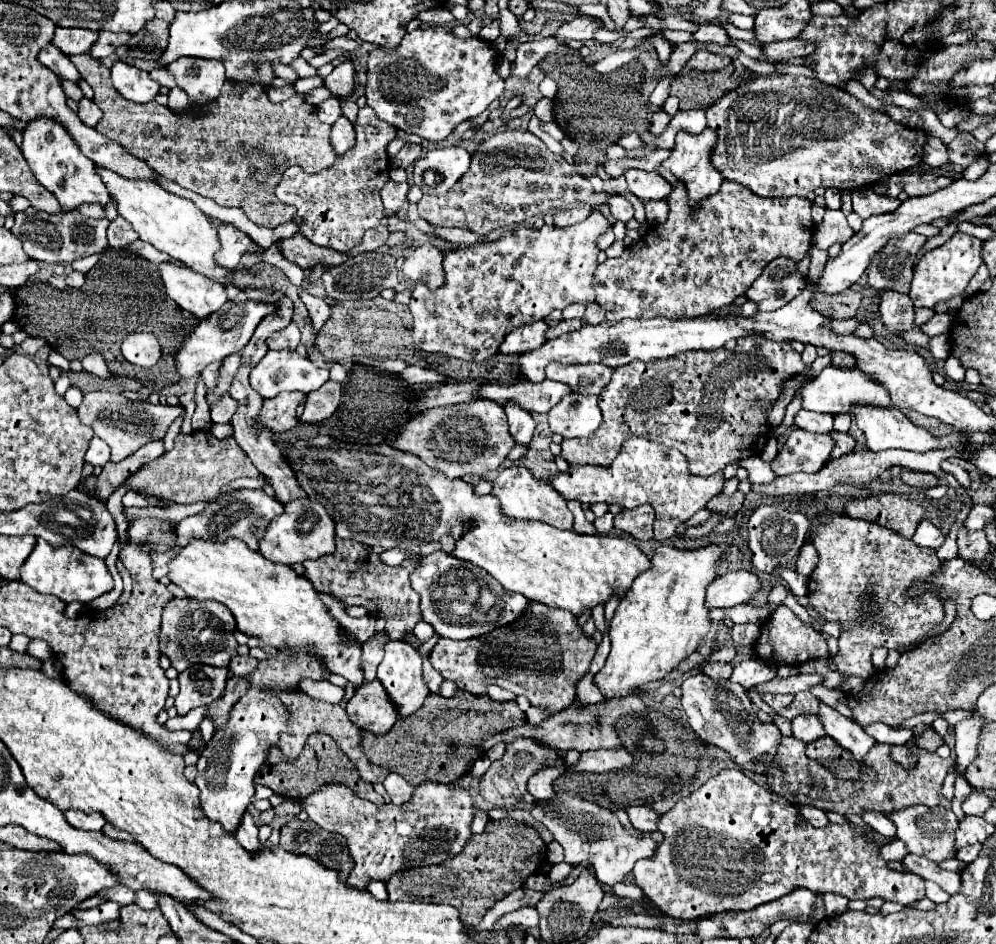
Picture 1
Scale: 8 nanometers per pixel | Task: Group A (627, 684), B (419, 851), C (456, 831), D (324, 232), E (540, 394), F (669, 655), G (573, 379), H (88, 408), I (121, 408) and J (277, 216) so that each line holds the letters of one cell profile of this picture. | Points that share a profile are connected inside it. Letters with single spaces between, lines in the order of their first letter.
A F
B C
D
E
G
H I
J

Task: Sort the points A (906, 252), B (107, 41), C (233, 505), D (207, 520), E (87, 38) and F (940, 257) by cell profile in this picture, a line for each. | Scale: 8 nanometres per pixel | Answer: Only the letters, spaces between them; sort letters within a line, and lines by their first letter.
A
B
C D
E
F

